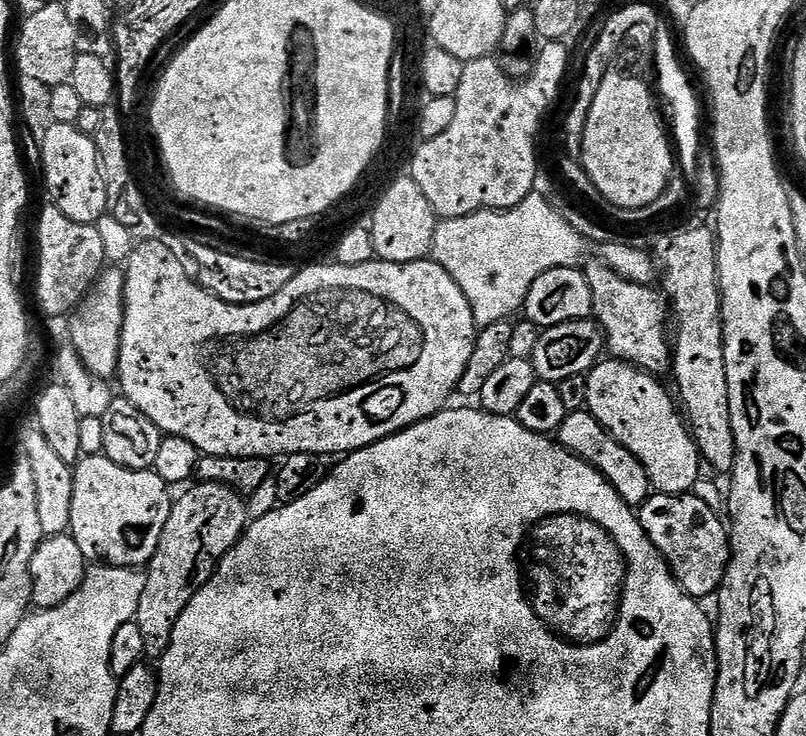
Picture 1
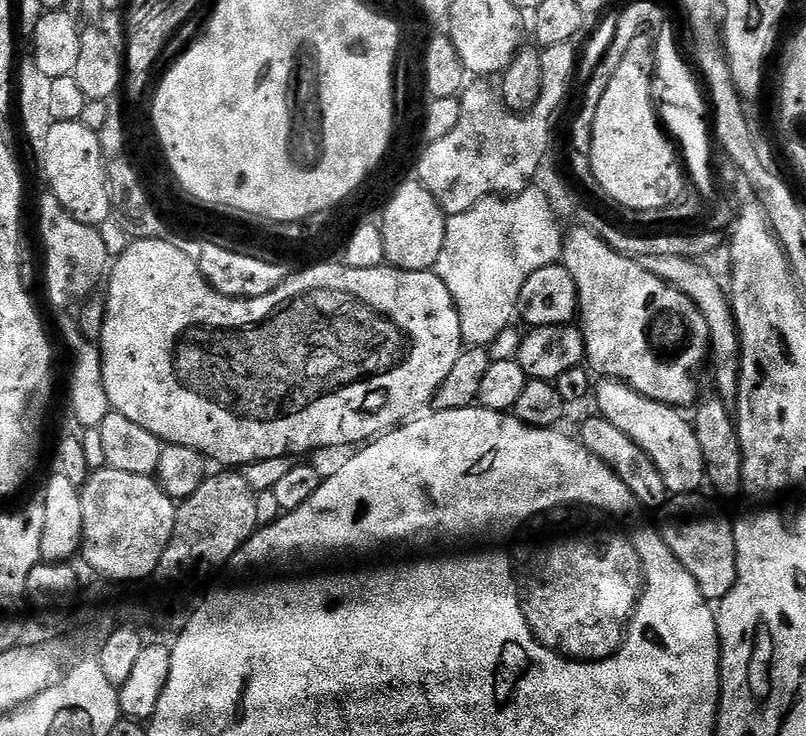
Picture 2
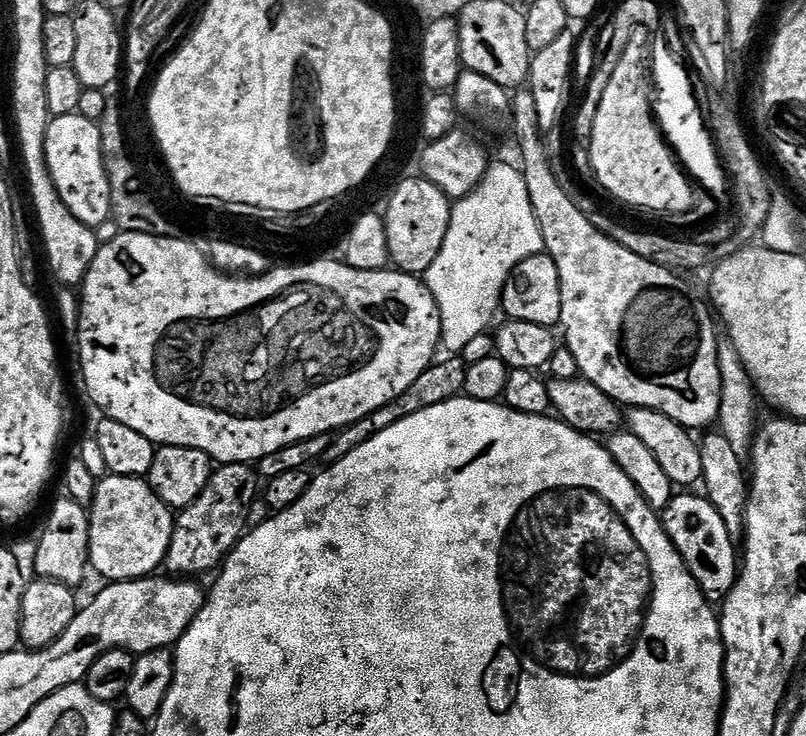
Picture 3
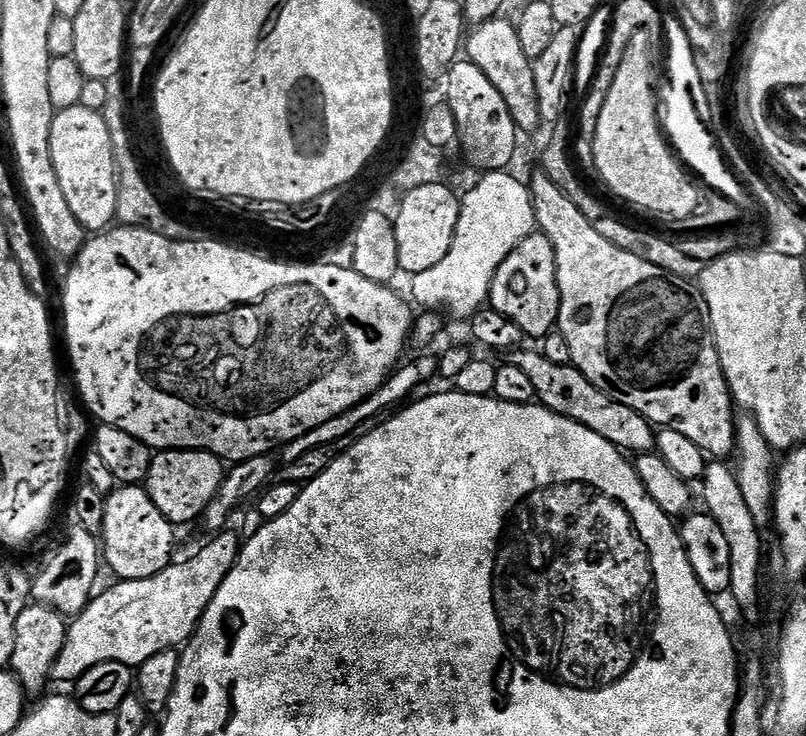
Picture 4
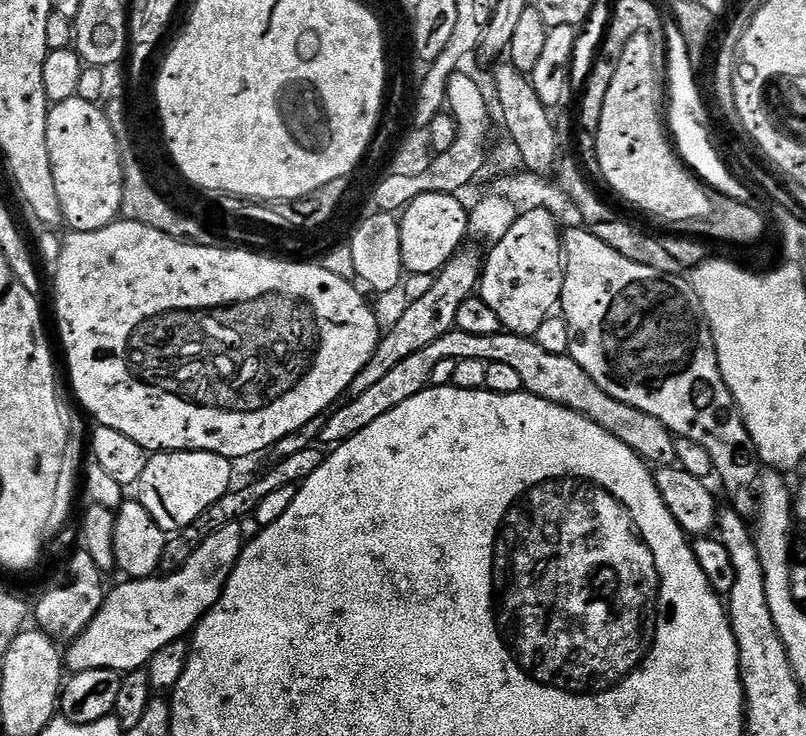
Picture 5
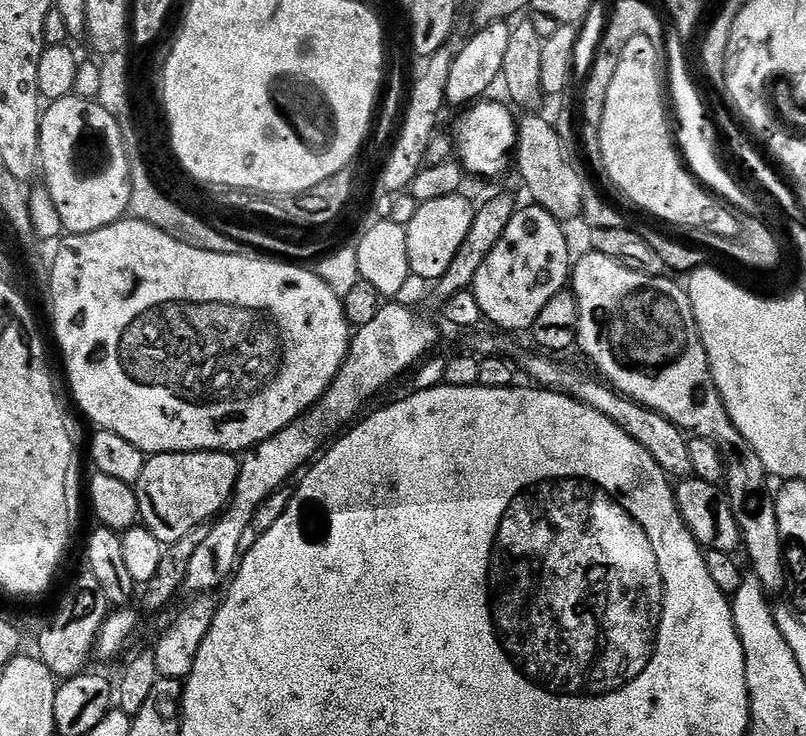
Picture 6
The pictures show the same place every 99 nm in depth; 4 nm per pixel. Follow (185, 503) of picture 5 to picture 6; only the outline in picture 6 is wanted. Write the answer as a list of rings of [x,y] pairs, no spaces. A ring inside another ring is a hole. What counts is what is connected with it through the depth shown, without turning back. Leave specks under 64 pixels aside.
[[[157,452],[149,455],[138,485],[147,501],[140,505],[143,527],[164,546],[186,538],[191,531],[207,525],[224,512],[236,491],[239,473],[240,460],[230,452]]]

